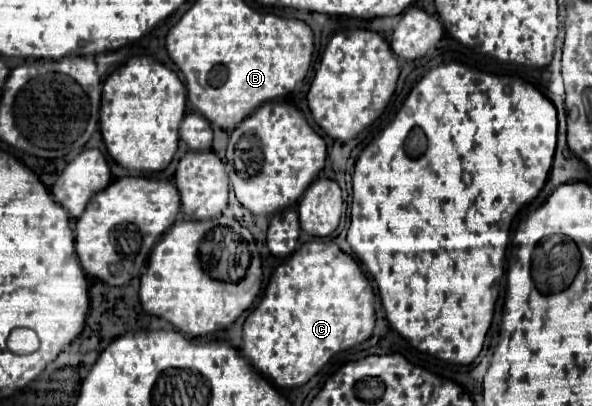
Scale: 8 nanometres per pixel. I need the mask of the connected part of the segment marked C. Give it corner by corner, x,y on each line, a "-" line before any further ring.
306,242
272,274
260,304
244,322
244,354
276,386
302,386
340,350
362,344
374,330
374,290
358,262
334,242

